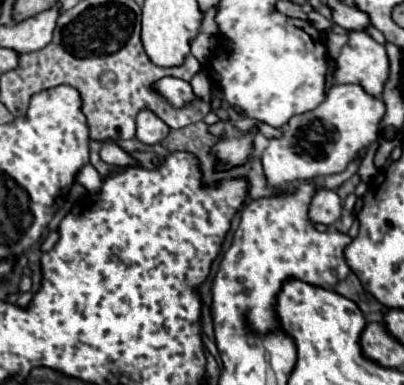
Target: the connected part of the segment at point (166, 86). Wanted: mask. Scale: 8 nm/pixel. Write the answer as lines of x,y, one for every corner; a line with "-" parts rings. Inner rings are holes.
164,76
156,82
152,82
152,90
156,94
160,94
174,108
186,108
190,102
198,100
190,82
186,82
182,78
176,78
176,76

